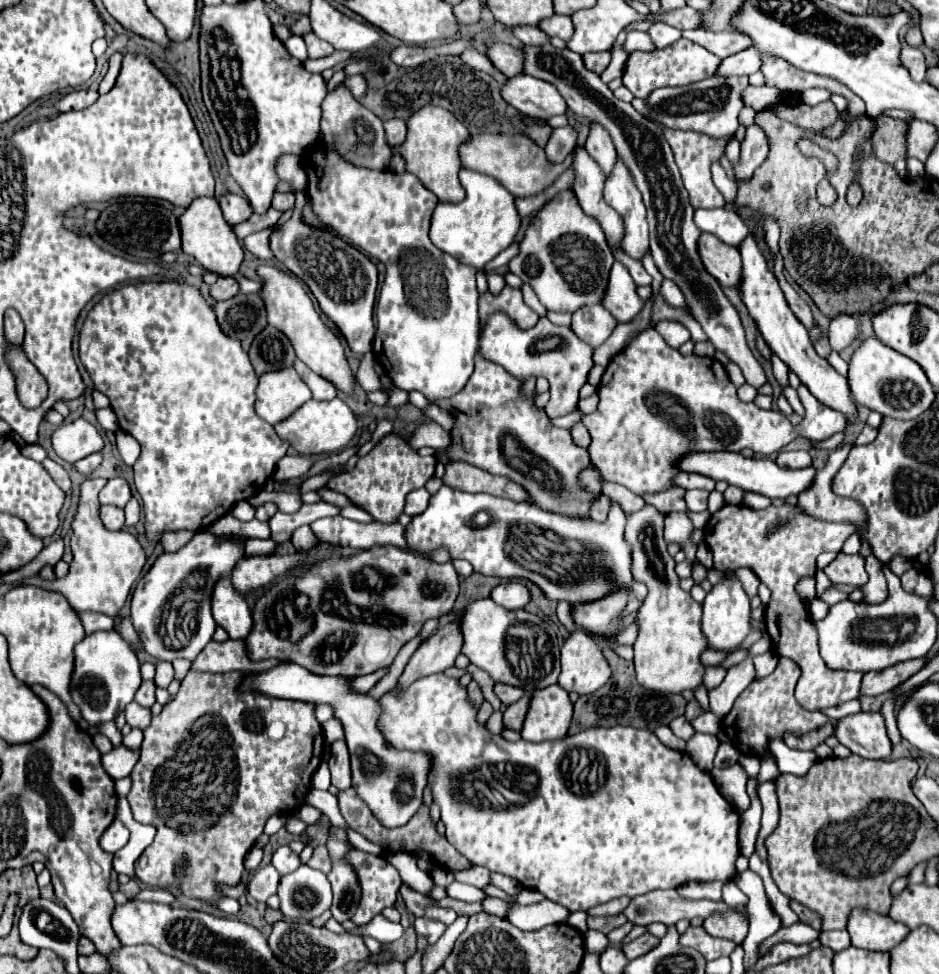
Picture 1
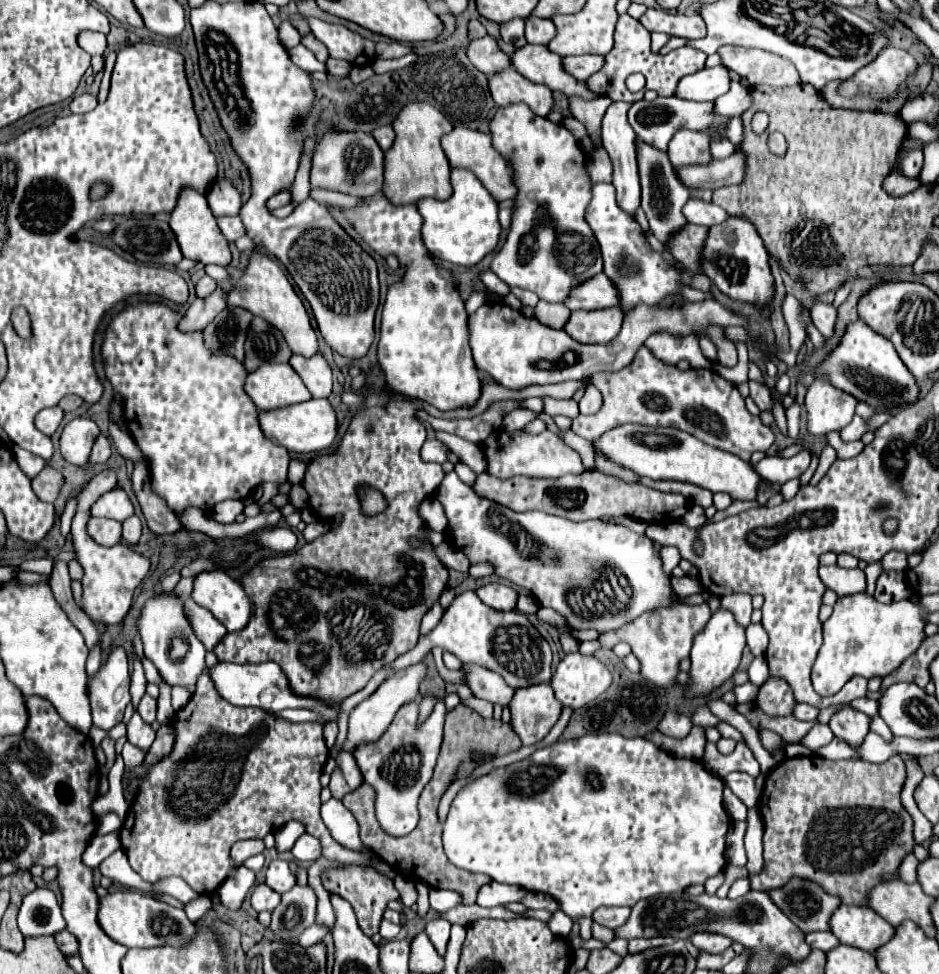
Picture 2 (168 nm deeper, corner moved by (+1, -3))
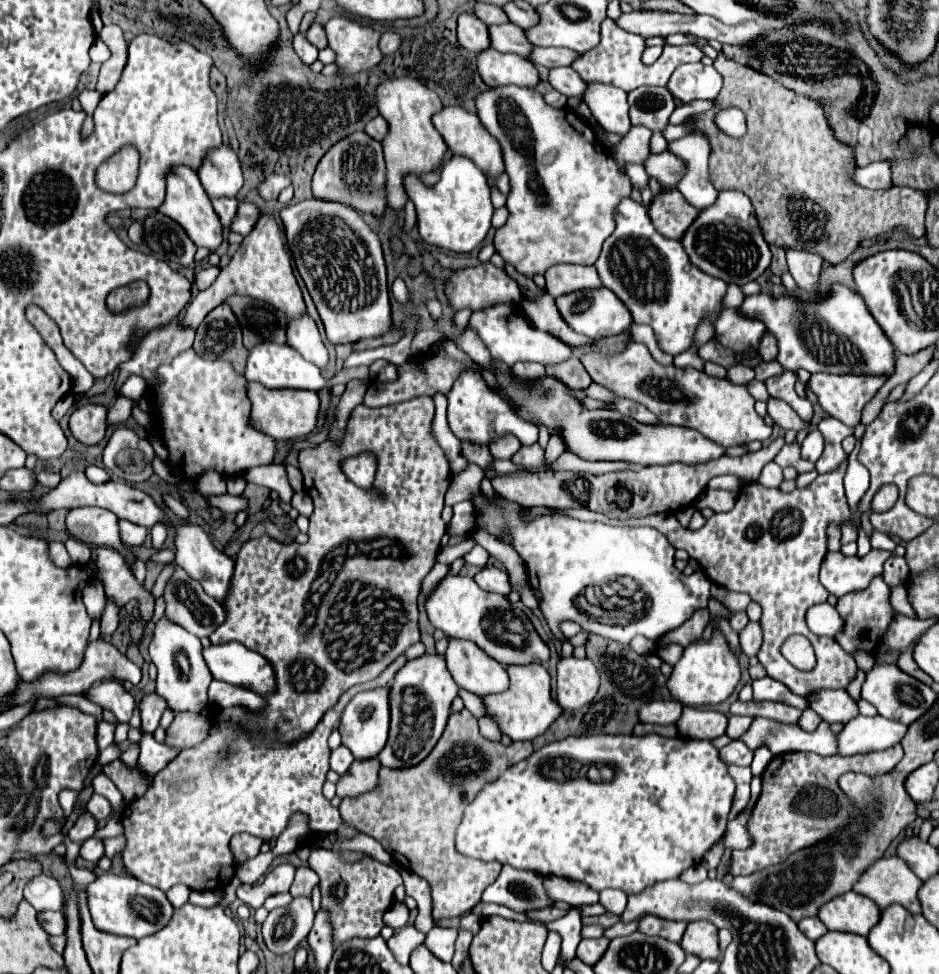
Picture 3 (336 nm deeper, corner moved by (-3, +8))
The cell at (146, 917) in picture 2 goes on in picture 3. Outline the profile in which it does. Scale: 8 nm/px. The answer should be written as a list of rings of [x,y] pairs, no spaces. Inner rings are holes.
[[[105,872],[97,876],[91,884],[87,884],[85,892],[87,892],[87,906],[91,912],[91,920],[95,928],[101,932],[117,936],[133,936],[139,940],[143,936],[159,932],[163,926],[169,924],[173,916],[173,906],[169,904],[165,892],[147,886],[141,880],[135,880],[133,876],[117,876]]]

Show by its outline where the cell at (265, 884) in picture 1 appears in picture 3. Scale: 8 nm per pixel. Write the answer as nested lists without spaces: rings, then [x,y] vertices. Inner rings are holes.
[[[287,892],[287,894],[279,894],[279,896],[271,896],[267,898],[265,902],[265,908],[267,910],[275,910],[275,908],[283,908],[283,906],[289,906],[293,900],[293,896]]]

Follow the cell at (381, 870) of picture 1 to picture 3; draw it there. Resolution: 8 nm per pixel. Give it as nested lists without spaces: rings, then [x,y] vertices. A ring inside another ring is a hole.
[[[315,850],[309,856],[309,866],[321,878],[321,908],[329,914],[333,928],[333,948],[353,938],[375,938],[379,936],[383,924],[383,914],[393,904],[393,890],[403,884],[397,868],[381,864],[373,858],[363,858],[361,862],[347,862],[337,852]]]

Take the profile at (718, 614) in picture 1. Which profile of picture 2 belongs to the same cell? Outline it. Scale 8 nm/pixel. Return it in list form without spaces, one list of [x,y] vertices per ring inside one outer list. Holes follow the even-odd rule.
[[[719,607],[711,619],[707,621],[705,629],[699,631],[693,639],[693,649],[691,649],[691,683],[689,683],[689,697],[701,695],[701,693],[711,693],[717,689],[723,681],[731,679],[731,675],[737,671],[741,663],[741,653],[745,649],[745,629],[739,625],[733,617],[731,611]]]

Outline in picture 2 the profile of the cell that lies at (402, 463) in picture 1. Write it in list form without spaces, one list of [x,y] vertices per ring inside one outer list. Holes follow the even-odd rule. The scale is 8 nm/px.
[[[391,401],[385,407],[363,407],[355,413],[337,451],[333,455],[321,455],[309,463],[303,487],[311,497],[311,507],[319,511],[319,519],[333,519],[335,515],[343,515],[343,519],[297,553],[261,561],[249,575],[243,575],[241,585],[251,601],[251,619],[243,631],[227,633],[219,647],[215,647],[215,655],[221,661],[239,665],[275,661],[283,667],[287,679],[291,679],[291,689],[299,695],[317,695],[319,699],[339,703],[363,689],[375,671],[417,645],[421,619],[447,589],[449,571],[435,559],[435,555],[431,555],[431,551],[411,549],[407,545],[411,535],[421,535],[421,531],[417,531],[423,527],[423,521],[417,515],[419,503],[433,495],[443,479],[439,463],[425,463],[419,457],[419,449],[425,443],[425,427],[415,417],[415,411],[417,407],[413,403],[401,401]],[[361,487],[381,491],[387,499],[387,509],[371,517],[361,513]],[[361,605],[369,605],[373,621],[383,625],[387,643],[383,645],[381,655],[367,647],[361,657]],[[355,643],[359,645],[359,653],[353,649]]]

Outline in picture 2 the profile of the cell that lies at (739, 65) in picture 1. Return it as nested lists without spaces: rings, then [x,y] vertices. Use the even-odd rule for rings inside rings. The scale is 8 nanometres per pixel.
[[[717,65],[683,77],[679,81],[675,95],[691,101],[715,101],[717,97],[729,91],[729,85],[731,85],[729,69],[725,65]]]

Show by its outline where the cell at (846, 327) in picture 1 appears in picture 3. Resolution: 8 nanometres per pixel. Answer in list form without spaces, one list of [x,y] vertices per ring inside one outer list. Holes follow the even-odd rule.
[[[785,250],[789,272],[795,278],[797,286],[809,294],[817,294],[817,278],[821,272],[823,258],[805,250]]]

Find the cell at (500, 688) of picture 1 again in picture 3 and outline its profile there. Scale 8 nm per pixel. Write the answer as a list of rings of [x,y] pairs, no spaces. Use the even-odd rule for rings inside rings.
[[[449,638],[445,660],[449,674],[463,690],[469,690],[477,696],[507,690],[509,680],[505,668],[471,640]]]

